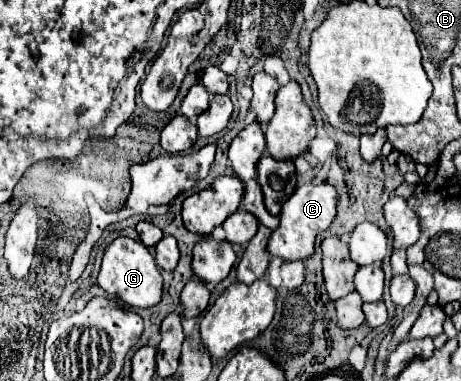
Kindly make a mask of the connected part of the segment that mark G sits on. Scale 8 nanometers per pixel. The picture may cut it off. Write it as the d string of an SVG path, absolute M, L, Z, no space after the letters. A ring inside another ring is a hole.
M117 237L105 249L97 283L109 295L119 297L127 305L133 305L133 307L153 307L153 305L157 305L161 301L161 287L163 287L161 273L159 273L157 265L155 265L153 255L149 253L149 249L137 239Z

